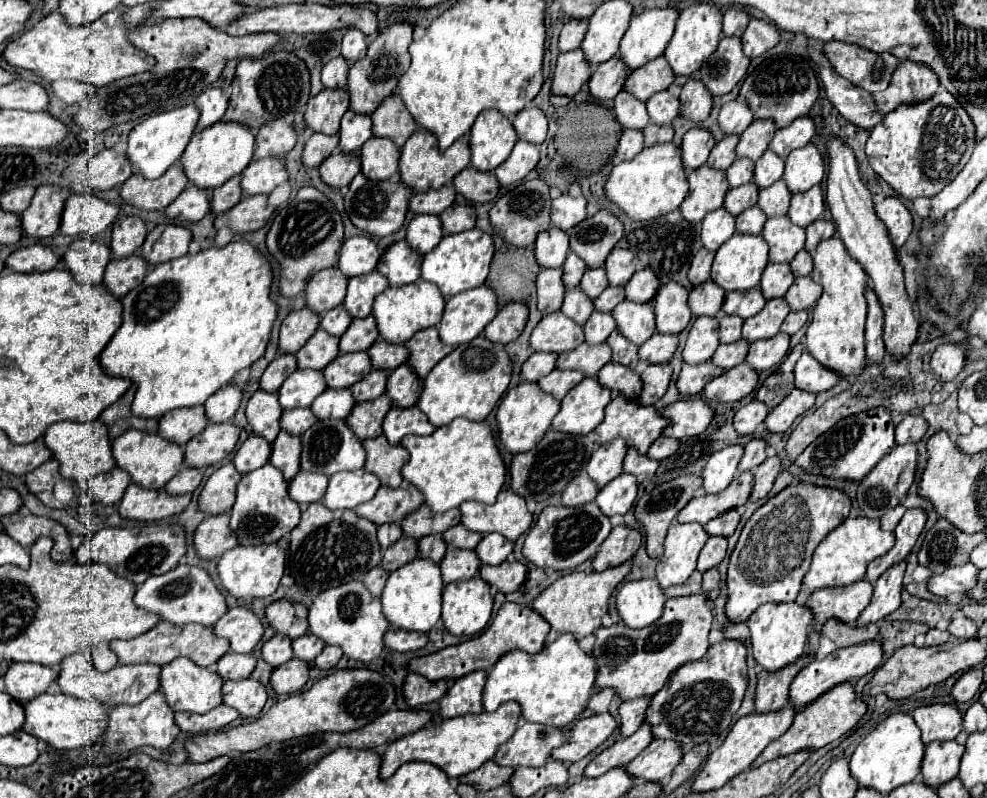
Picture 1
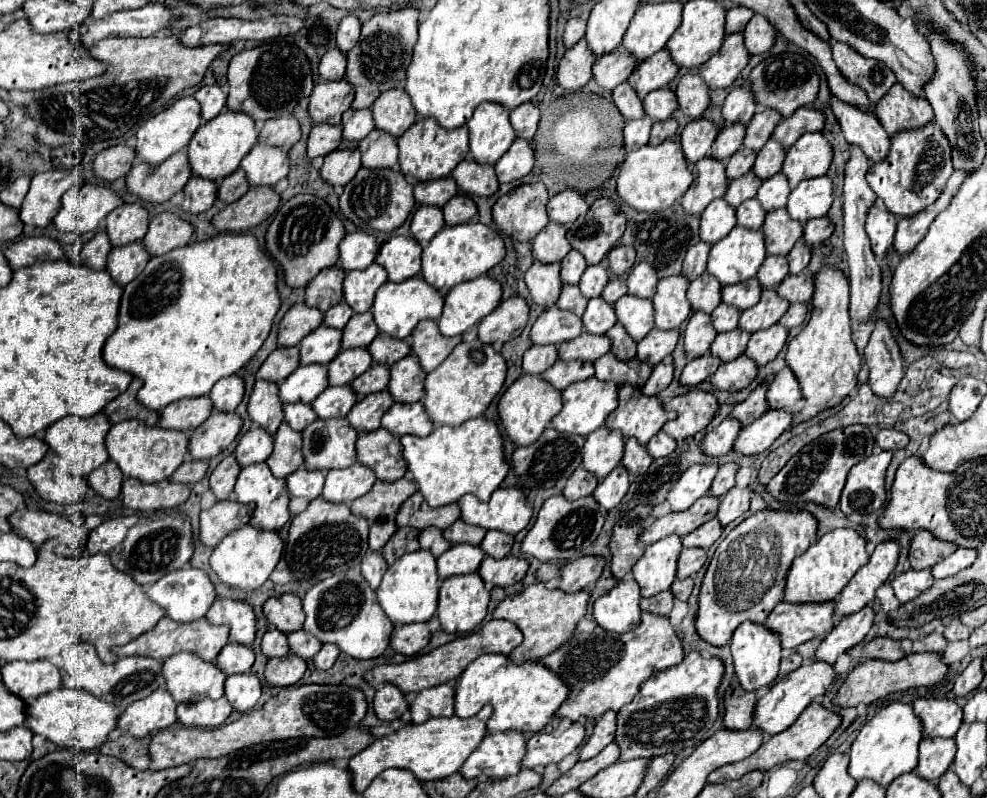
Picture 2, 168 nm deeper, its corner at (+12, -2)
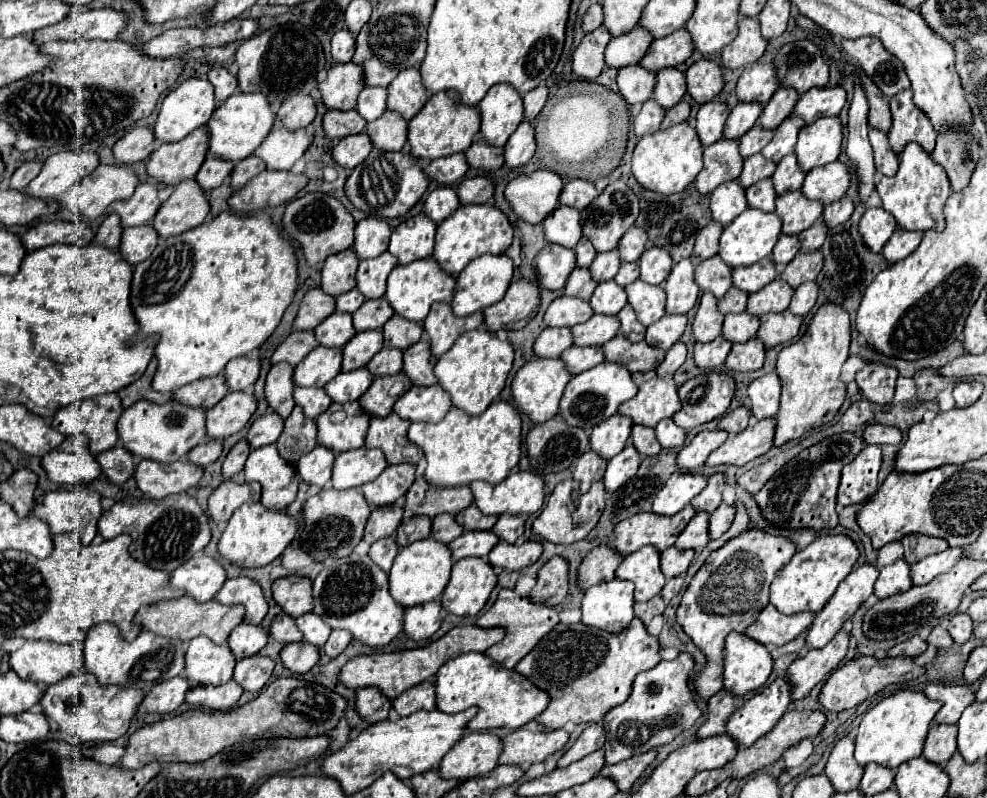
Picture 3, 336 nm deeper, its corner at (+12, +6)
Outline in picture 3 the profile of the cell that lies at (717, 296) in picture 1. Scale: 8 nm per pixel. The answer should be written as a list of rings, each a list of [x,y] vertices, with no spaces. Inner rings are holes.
[[[715,255],[697,265],[695,281],[703,293],[711,291],[717,299],[721,299],[731,287],[731,271],[733,269],[727,263],[723,263],[719,255]]]

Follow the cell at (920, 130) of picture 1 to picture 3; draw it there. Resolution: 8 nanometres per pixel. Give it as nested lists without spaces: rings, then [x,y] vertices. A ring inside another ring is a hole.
[[[909,143],[899,155],[899,171],[895,177],[883,177],[877,183],[877,193],[881,195],[883,209],[889,211],[897,225],[905,231],[943,231],[943,207],[951,195],[947,175],[941,167],[935,165],[931,155],[927,155],[917,143]]]

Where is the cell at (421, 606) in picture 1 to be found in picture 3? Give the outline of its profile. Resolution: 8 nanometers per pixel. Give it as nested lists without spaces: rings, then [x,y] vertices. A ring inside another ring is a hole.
[[[427,537],[423,541],[415,541],[415,543],[403,547],[393,561],[393,567],[389,571],[391,597],[397,603],[401,603],[405,609],[419,605],[419,603],[433,601],[433,599],[441,597],[445,585],[449,583],[451,567],[453,567],[453,559],[451,559],[449,547],[445,543],[435,541],[431,537]]]

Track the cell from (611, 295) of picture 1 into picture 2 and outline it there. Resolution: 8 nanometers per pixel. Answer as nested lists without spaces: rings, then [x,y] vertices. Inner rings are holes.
[[[613,277],[613,279],[609,279],[609,283],[605,285],[605,289],[603,289],[603,293],[601,293],[601,297],[607,301],[607,303],[615,303],[619,297],[623,297],[627,293],[627,287],[625,287],[625,291],[623,291],[623,279],[621,277]]]

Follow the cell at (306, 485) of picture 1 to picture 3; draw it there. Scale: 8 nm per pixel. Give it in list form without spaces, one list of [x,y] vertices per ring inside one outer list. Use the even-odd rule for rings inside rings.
[[[317,445],[313,451],[303,455],[295,467],[301,477],[301,481],[309,485],[319,485],[323,487],[331,479],[331,469],[333,469],[335,453],[323,445]]]

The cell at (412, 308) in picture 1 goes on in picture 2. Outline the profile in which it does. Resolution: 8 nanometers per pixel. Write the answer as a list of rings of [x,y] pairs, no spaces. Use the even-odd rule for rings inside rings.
[[[411,277],[409,281],[403,281],[403,283],[387,281],[377,289],[375,301],[371,307],[371,313],[375,317],[379,331],[397,339],[405,339],[421,319],[437,321],[441,311],[443,311],[443,295],[433,287],[427,287],[427,283],[423,283],[423,277]]]

